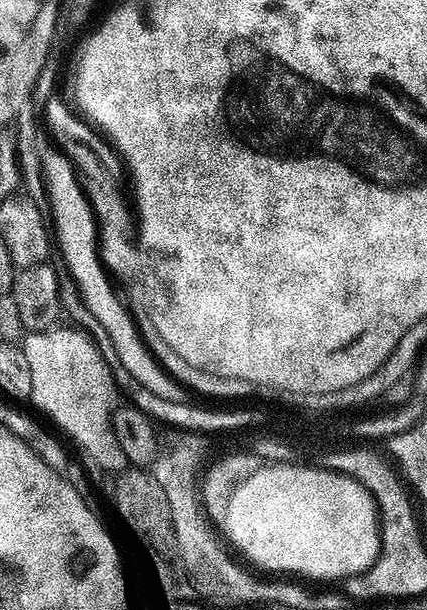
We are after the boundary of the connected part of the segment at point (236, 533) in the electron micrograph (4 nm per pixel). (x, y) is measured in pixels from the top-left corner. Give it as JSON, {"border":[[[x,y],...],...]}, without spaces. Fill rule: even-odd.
{"border":[[[265,465],[254,470],[248,479],[234,488],[229,508],[225,511],[228,542],[238,547],[247,558],[269,571],[298,571],[313,579],[344,581],[360,575],[377,562],[381,555],[381,525],[373,494],[350,475],[303,465]]]}

